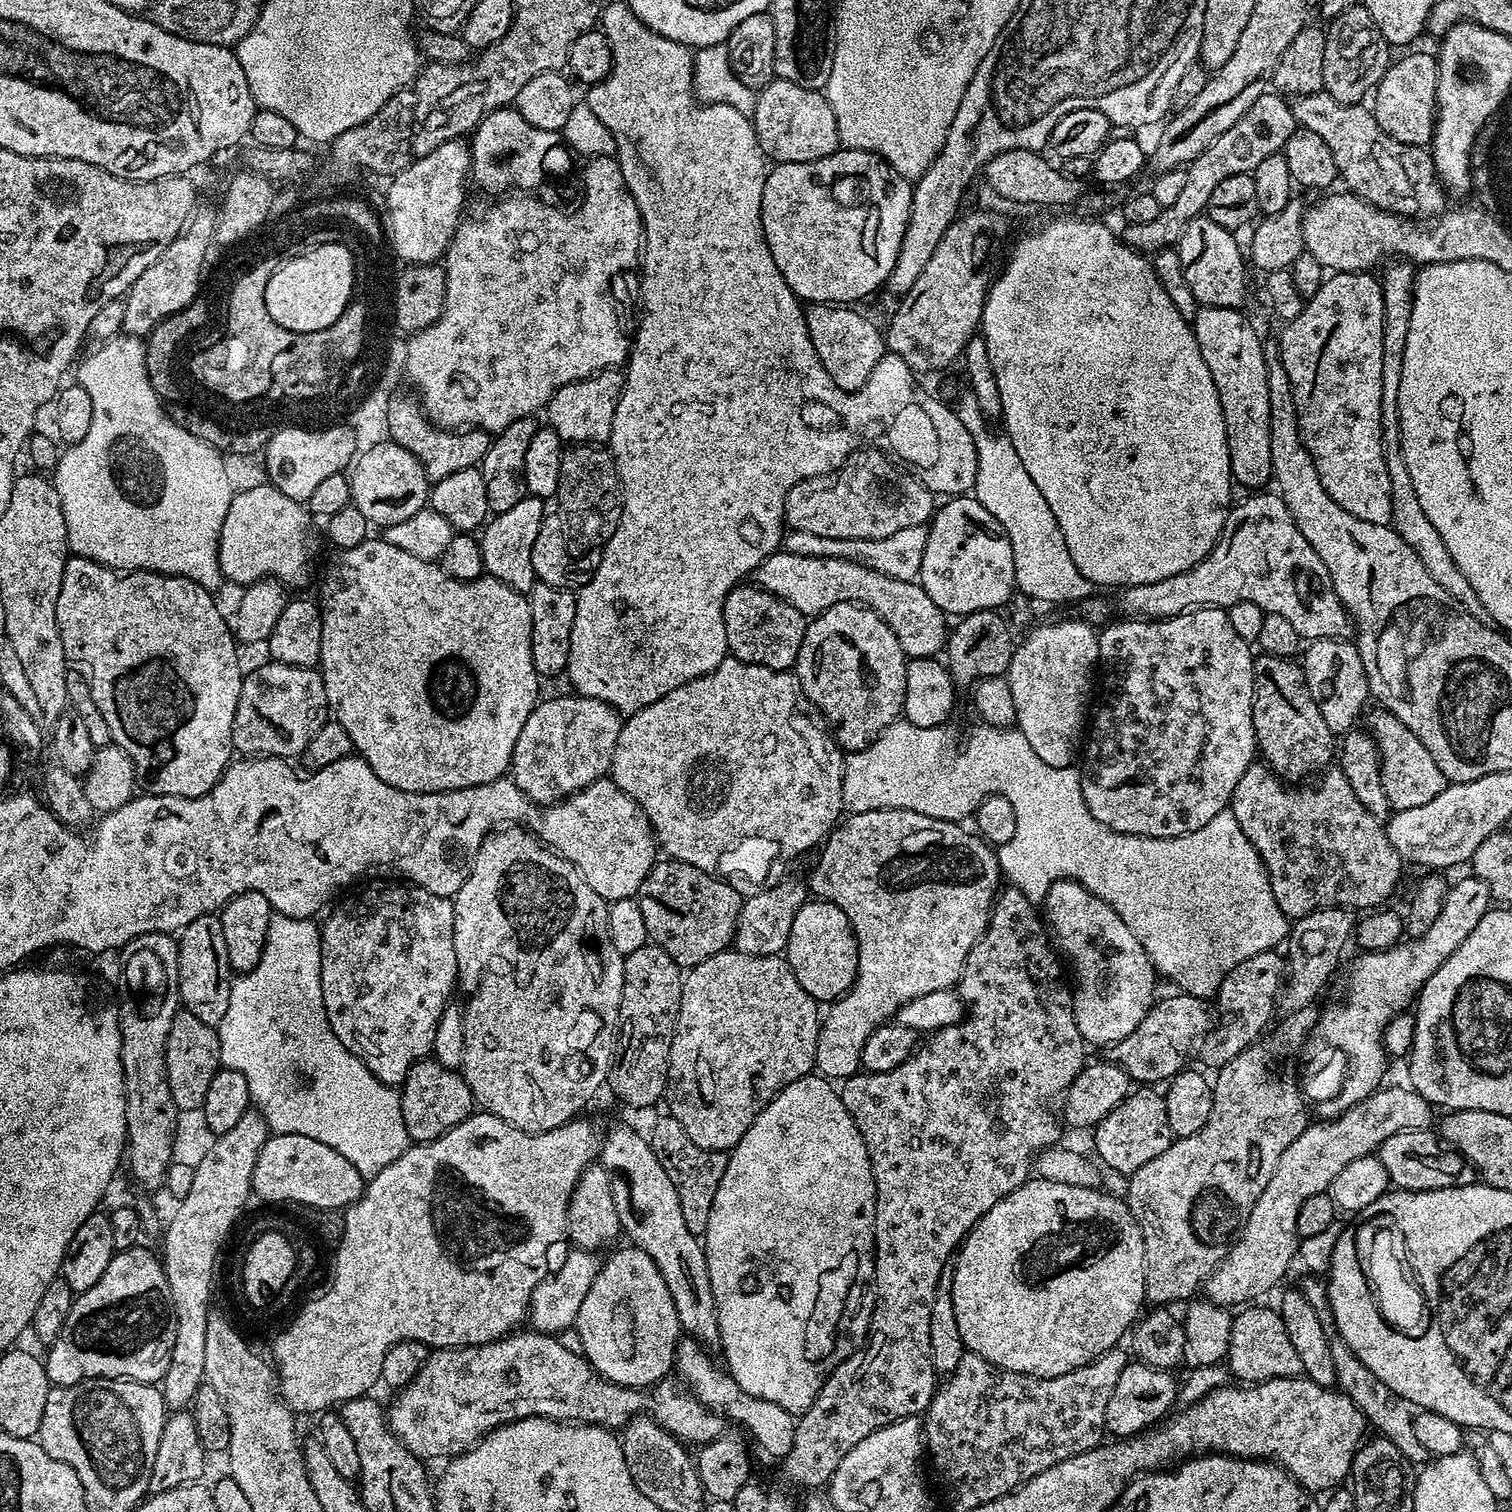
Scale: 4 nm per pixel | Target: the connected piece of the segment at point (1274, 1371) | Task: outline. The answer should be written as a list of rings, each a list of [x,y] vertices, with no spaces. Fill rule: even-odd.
[[[1244,1306],[1239,1309],[1240,1312],[1232,1316],[1232,1325],[1230,1326],[1229,1332],[1229,1344],[1228,1344],[1228,1352],[1226,1357],[1226,1368],[1229,1373],[1234,1377],[1237,1376],[1237,1381],[1247,1382],[1249,1385],[1260,1384],[1264,1380],[1277,1380],[1278,1378],[1286,1378],[1287,1376],[1299,1376],[1303,1373],[1304,1367],[1302,1366],[1302,1362],[1298,1358],[1298,1353],[1294,1351],[1294,1346],[1290,1342],[1290,1338],[1286,1338],[1286,1330],[1284,1329],[1284,1323],[1280,1321],[1280,1315],[1276,1313],[1271,1307],[1268,1308],[1252,1308],[1256,1306]]]

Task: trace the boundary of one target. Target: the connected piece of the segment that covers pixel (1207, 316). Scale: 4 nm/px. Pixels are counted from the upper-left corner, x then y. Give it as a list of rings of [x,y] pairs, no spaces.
[[[1197,307],[1194,331],[1202,358],[1206,358],[1206,366],[1210,366],[1210,378],[1214,378],[1214,386],[1218,386],[1233,481],[1252,488],[1248,490],[1260,490],[1267,485],[1264,483],[1272,480],[1270,390],[1266,386],[1264,340],[1242,313],[1240,308]]]

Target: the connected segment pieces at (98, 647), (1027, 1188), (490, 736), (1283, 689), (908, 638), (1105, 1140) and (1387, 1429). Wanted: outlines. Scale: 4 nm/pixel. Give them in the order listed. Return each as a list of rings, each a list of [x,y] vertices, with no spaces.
[[[75,554],[69,555],[64,567],[62,590],[58,594],[56,607],[56,621],[64,655],[69,661],[81,660],[88,667],[86,679],[98,710],[102,710],[102,718],[106,718],[106,726],[110,726],[112,743],[128,755],[132,769],[136,771],[139,787],[149,796],[181,796],[187,800],[205,796],[215,784],[219,784],[221,776],[234,756],[232,727],[234,714],[238,710],[238,698],[242,694],[245,673],[240,672],[240,656],[236,653],[238,641],[233,629],[226,616],[224,620],[212,596],[215,595],[209,589],[185,576],[165,576],[163,572],[147,570],[128,570],[121,574],[111,568],[105,568],[103,564],[97,564],[94,560]]]
[[[1029,1178],[1010,1194],[1006,1194],[982,1219],[972,1227],[964,1237],[954,1256],[953,1268],[953,1304],[954,1315],[958,1322],[958,1331],[965,1349],[971,1355],[981,1356],[996,1368],[1006,1372],[1017,1372],[1027,1376],[1040,1376],[1042,1379],[1054,1378],[1066,1374],[1078,1366],[1092,1363],[1097,1356],[1108,1352],[1121,1343],[1120,1339],[1129,1335],[1130,1329],[1142,1315],[1145,1307],[1144,1293],[1144,1239],[1138,1222],[1123,1199],[1107,1196],[1099,1187],[1083,1188],[1070,1186],[1066,1182],[1050,1182],[1039,1178]]]
[[[382,538],[363,540],[358,546],[339,549],[335,555],[324,572],[318,595],[322,614],[322,654],[318,671],[326,686],[331,715],[349,735],[355,755],[362,757],[382,782],[403,792],[453,792],[501,779],[512,767],[518,734],[522,734],[526,718],[530,718],[542,696],[542,680],[534,670],[532,657],[532,615],[527,595],[515,592],[506,582],[487,574],[476,580],[455,580],[442,571],[439,563],[416,558]]]
[[[1263,653],[1253,659],[1253,668],[1251,710],[1261,759],[1280,778],[1284,774],[1308,776],[1329,767],[1336,754],[1336,736],[1322,717],[1320,705],[1310,694],[1301,667],[1287,657]]]
[[[777,550],[756,567],[754,579],[765,592],[790,602],[790,606],[794,606],[794,610],[798,610],[805,618],[818,616],[830,606],[847,600],[874,610],[890,626],[890,630],[894,630],[908,658],[935,657],[936,651],[945,647],[950,631],[949,617],[934,604],[934,598],[926,594],[919,582],[890,578],[856,560],[803,556]]]
[[[1140,1086],[1137,1089],[1137,1092],[1136,1089],[1129,1091],[1127,1098],[1114,1106],[1114,1110],[1110,1110],[1110,1114],[1106,1114],[1106,1118],[1102,1118],[1102,1122],[1095,1126],[1096,1152],[1100,1155],[1099,1163],[1105,1169],[1108,1167],[1116,1172],[1131,1174],[1138,1170],[1138,1166],[1146,1166],[1146,1162],[1158,1158],[1158,1154],[1162,1154],[1162,1150],[1166,1150],[1174,1139],[1166,1122],[1163,1095],[1152,1086]]]
[[[1336,1346],[1333,1347],[1332,1353],[1335,1362],[1335,1385],[1344,1396],[1350,1398],[1358,1406],[1365,1421],[1371,1427],[1373,1425],[1379,1435],[1394,1443],[1394,1446],[1399,1448],[1399,1452],[1409,1465],[1422,1466],[1430,1461],[1432,1457],[1429,1451],[1415,1437],[1413,1430],[1415,1411],[1411,1404],[1389,1392],[1384,1383],[1375,1380],[1373,1375],[1370,1374],[1370,1370],[1367,1370],[1366,1366],[1362,1366],[1360,1360],[1348,1348]]]

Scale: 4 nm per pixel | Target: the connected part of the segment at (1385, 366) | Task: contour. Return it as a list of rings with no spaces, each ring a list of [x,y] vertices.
[[[1392,262],[1385,270],[1384,276],[1379,277],[1380,289],[1382,290],[1382,408],[1380,410],[1380,429],[1382,430],[1382,454],[1386,458],[1386,474],[1390,474],[1390,514],[1392,519],[1390,526],[1422,558],[1422,566],[1430,570],[1430,578],[1450,594],[1450,598],[1456,601],[1465,612],[1475,620],[1484,620],[1486,613],[1474,586],[1462,574],[1458,562],[1450,558],[1450,550],[1446,550],[1446,542],[1442,542],[1442,534],[1434,530],[1434,522],[1426,518],[1426,510],[1422,510],[1422,502],[1418,502],[1418,490],[1414,490],[1414,481],[1410,478],[1410,470],[1406,470],[1406,458],[1402,454],[1402,422],[1400,421],[1400,411],[1398,410],[1398,386],[1402,386],[1402,358],[1406,354],[1406,334],[1410,334],[1410,314],[1412,313],[1412,292],[1416,288],[1417,269],[1408,262]]]

